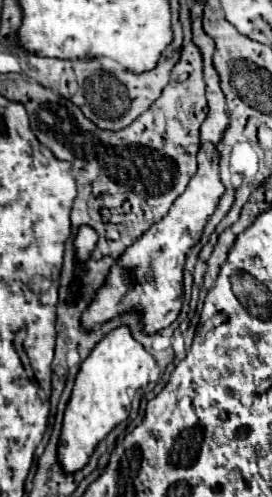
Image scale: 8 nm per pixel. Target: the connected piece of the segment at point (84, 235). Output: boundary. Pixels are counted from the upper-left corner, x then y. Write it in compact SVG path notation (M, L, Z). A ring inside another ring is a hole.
M81 227L77 237L75 237L77 261L87 261L91 251L95 249L95 243L97 243L97 233L91 227Z

